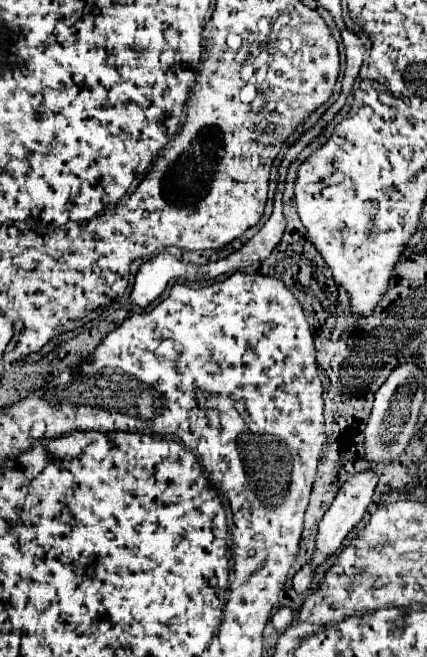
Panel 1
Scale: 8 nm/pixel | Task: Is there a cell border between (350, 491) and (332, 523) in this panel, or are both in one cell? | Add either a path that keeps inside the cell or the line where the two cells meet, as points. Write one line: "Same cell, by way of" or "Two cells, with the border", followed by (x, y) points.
Same cell, by way of (348, 502)

